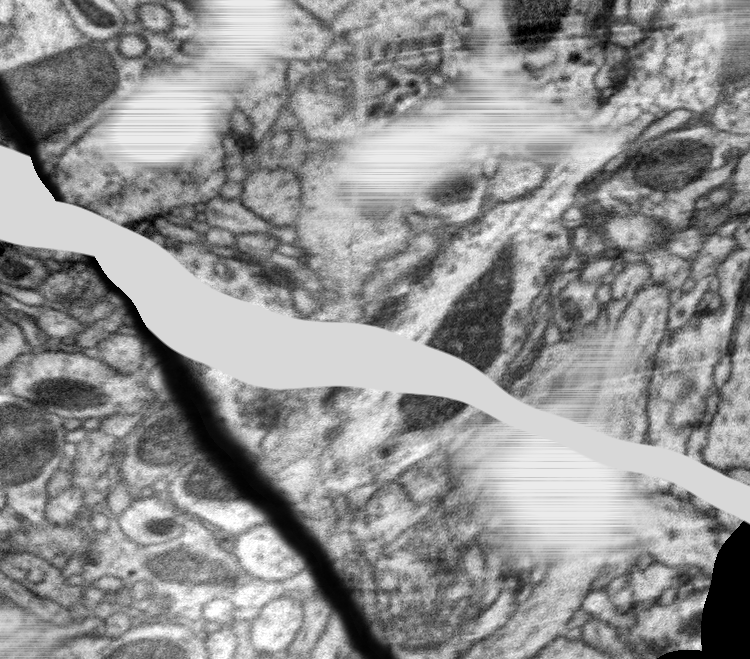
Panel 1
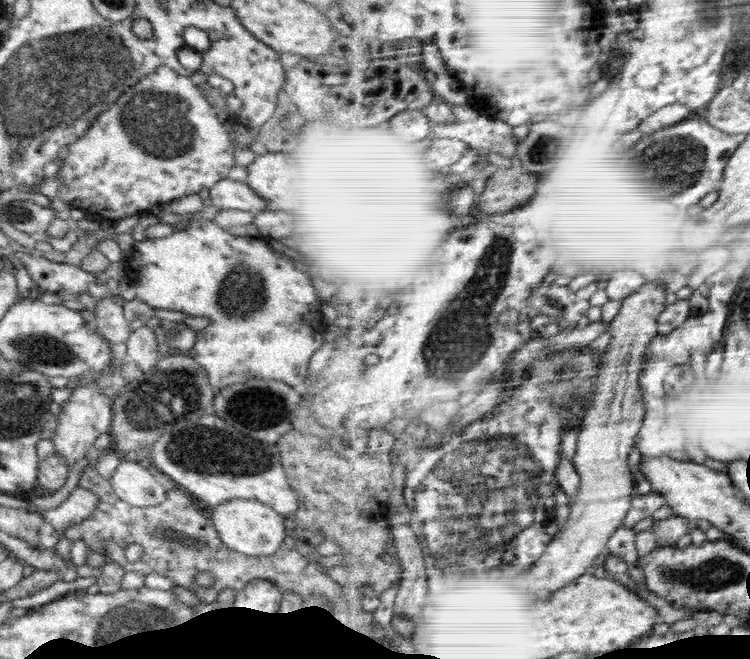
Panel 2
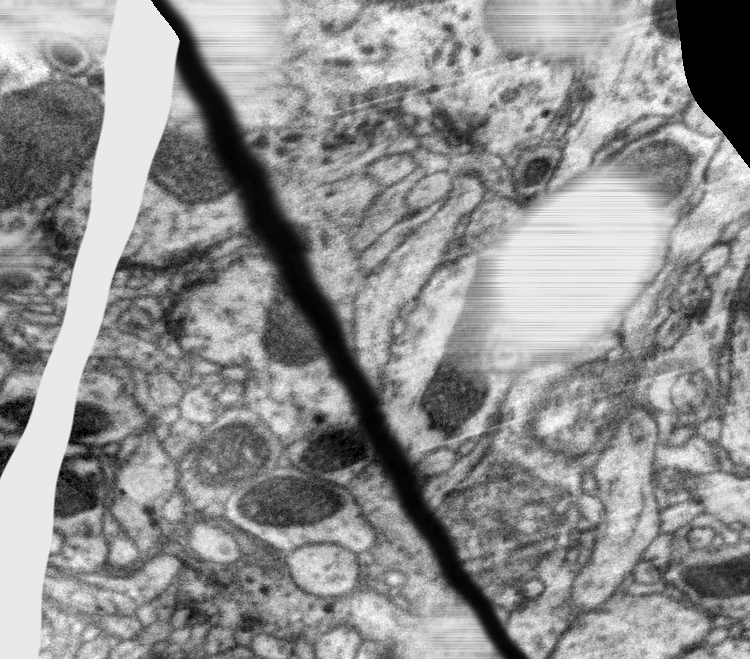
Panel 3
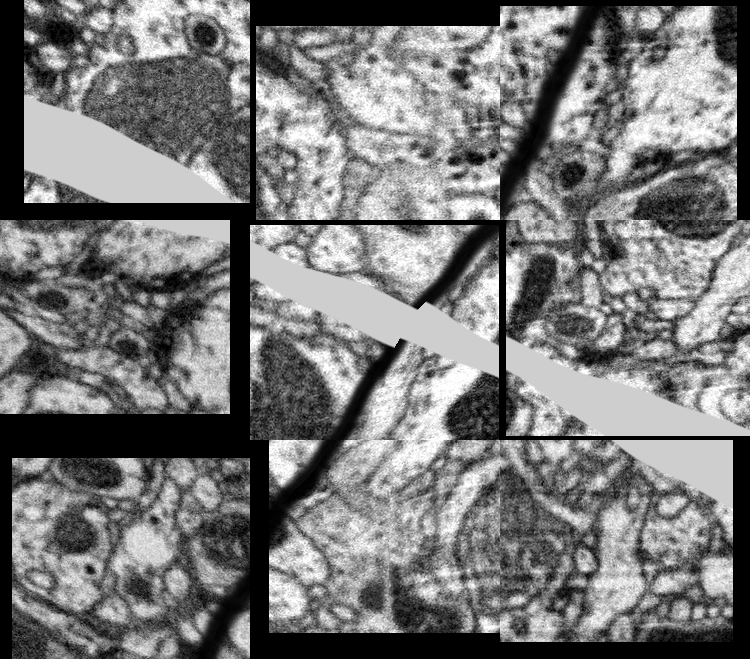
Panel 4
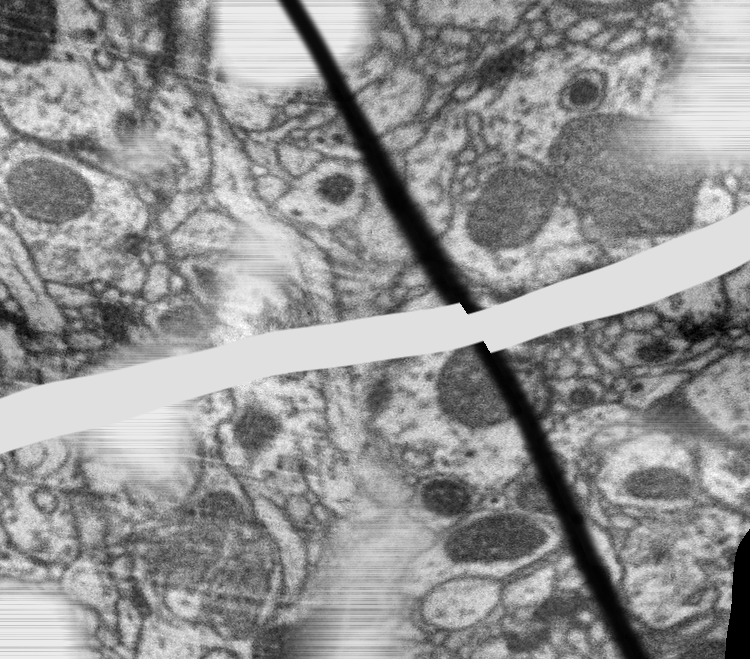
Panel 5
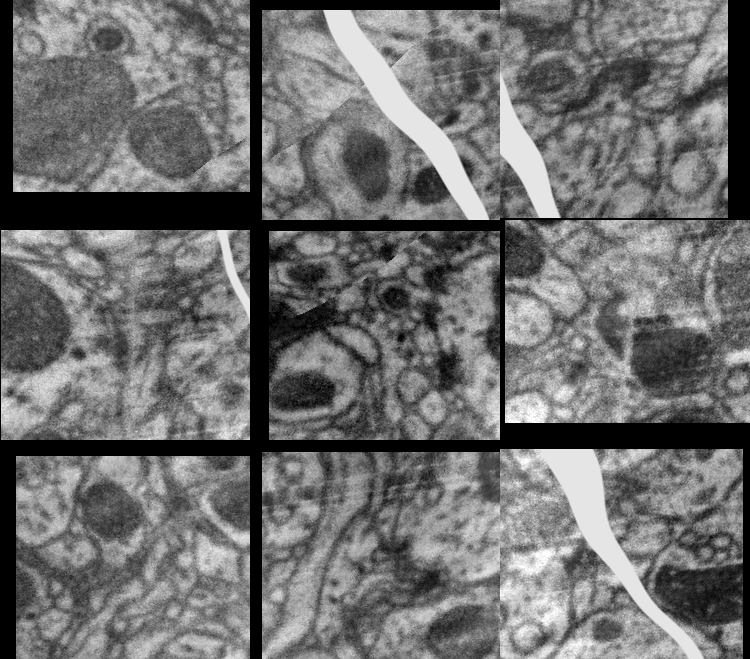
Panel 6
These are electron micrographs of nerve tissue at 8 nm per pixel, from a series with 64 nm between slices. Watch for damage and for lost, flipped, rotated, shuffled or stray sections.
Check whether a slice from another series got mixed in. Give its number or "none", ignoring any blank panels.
none

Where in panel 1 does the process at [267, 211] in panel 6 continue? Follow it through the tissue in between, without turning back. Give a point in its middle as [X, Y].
[231, 215]

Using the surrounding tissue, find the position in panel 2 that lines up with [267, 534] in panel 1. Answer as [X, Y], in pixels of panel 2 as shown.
[242, 509]

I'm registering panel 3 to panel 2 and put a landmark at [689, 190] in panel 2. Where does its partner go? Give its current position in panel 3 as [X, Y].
[675, 196]

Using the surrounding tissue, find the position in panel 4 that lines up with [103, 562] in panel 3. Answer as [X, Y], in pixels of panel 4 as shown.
[96, 606]

